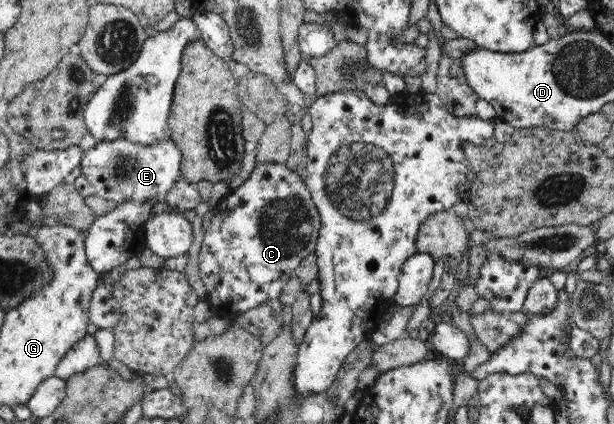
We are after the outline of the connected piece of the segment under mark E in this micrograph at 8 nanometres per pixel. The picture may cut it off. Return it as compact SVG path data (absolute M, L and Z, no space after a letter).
M169 138L158 144L144 146L127 140L98 141L90 150L84 151L81 160L82 174L95 189L100 198L113 203L143 203L148 197L163 202L166 193L183 180L180 168L181 152Z

